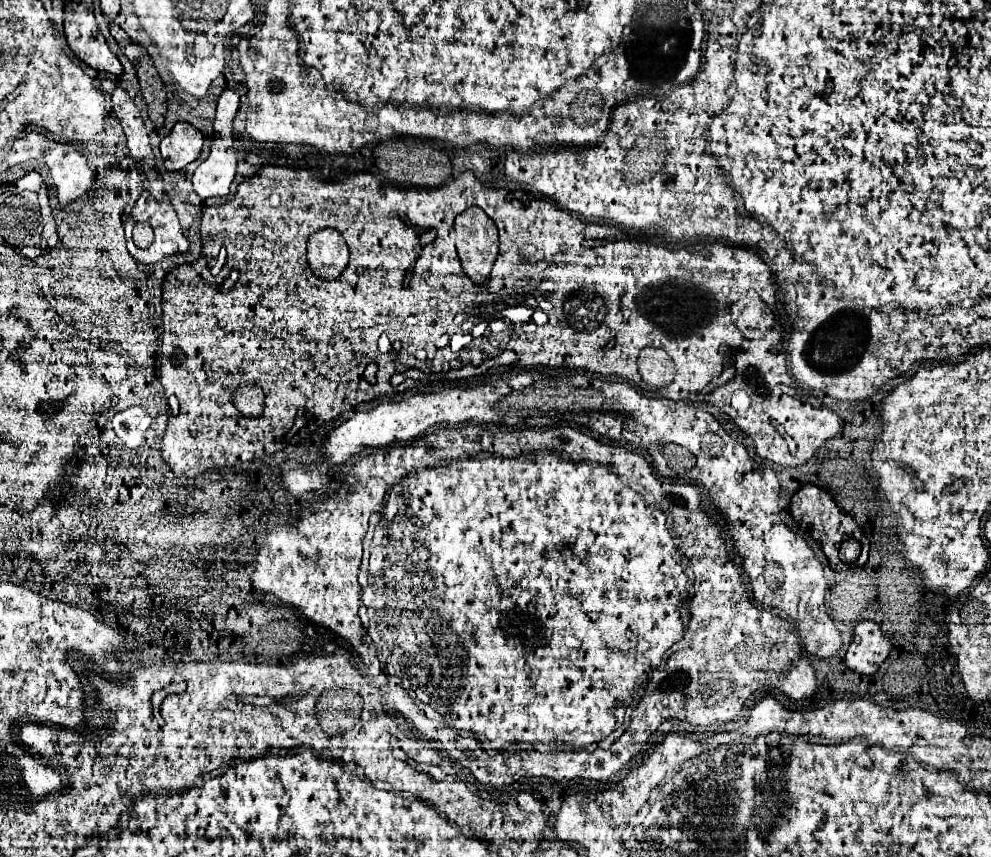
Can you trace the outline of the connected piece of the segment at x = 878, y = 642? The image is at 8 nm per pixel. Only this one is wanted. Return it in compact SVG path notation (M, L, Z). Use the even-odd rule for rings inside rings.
M861 621L853 629L853 639L849 643L845 663L851 671L859 675L873 675L887 659L889 651L891 641L881 633L877 623Z

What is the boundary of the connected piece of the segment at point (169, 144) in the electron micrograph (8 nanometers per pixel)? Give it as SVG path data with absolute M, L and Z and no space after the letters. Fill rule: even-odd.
M175 123L175 127L161 139L161 155L167 171L181 171L201 153L203 135L189 123Z

